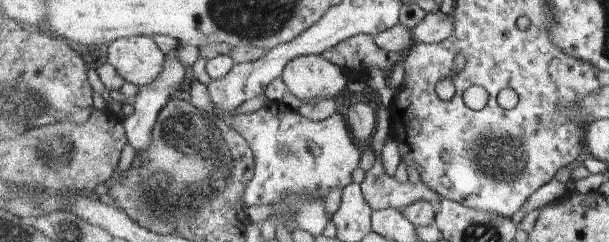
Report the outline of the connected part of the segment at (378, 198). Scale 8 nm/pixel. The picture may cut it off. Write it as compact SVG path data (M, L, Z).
M380 160L365 173L361 187L364 198L373 211L382 209L402 211L422 199L436 205L443 200L436 191L429 189L422 181L412 186L408 181L400 183L396 178L391 178L386 174Z

